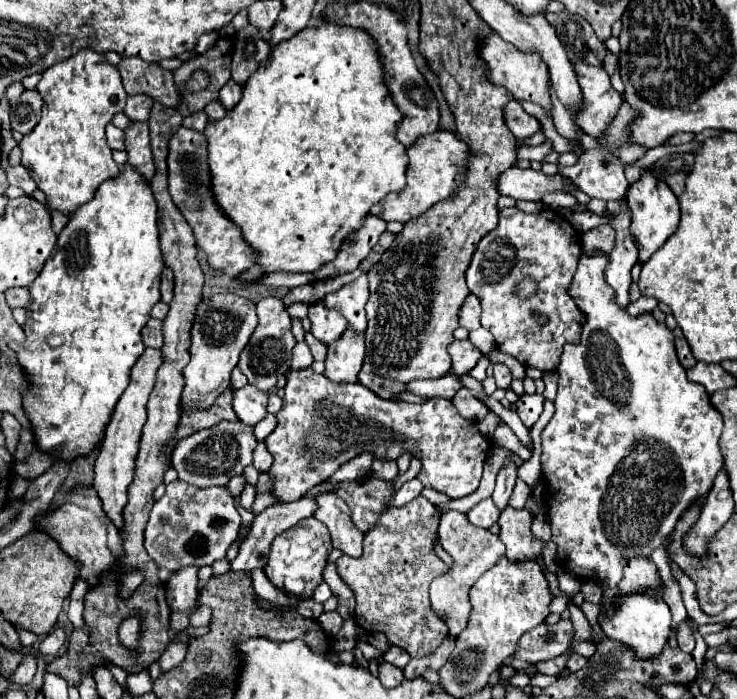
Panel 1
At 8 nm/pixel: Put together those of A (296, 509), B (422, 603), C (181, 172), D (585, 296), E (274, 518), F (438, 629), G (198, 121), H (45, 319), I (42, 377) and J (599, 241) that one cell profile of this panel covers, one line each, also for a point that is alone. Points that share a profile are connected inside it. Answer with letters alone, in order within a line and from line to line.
A E
B F
C
D
G
H I
J

